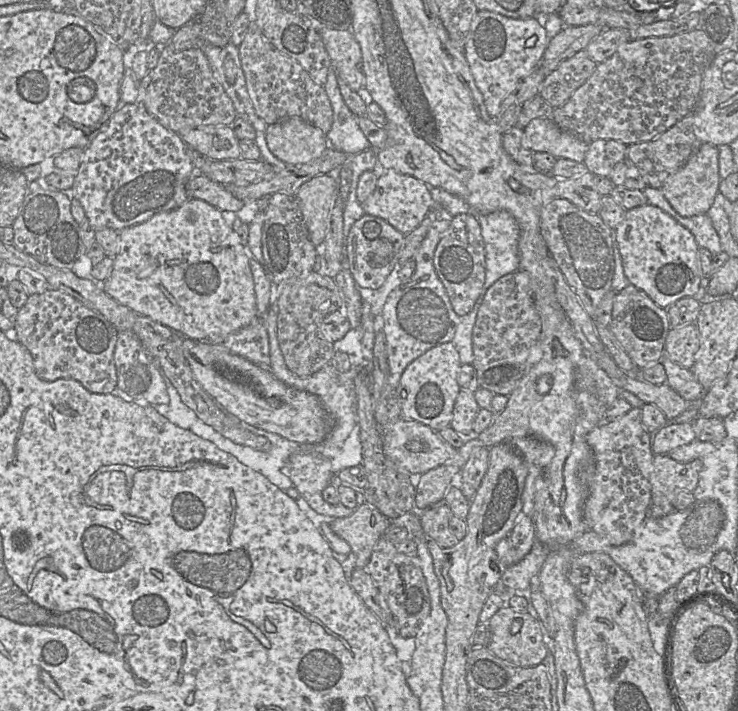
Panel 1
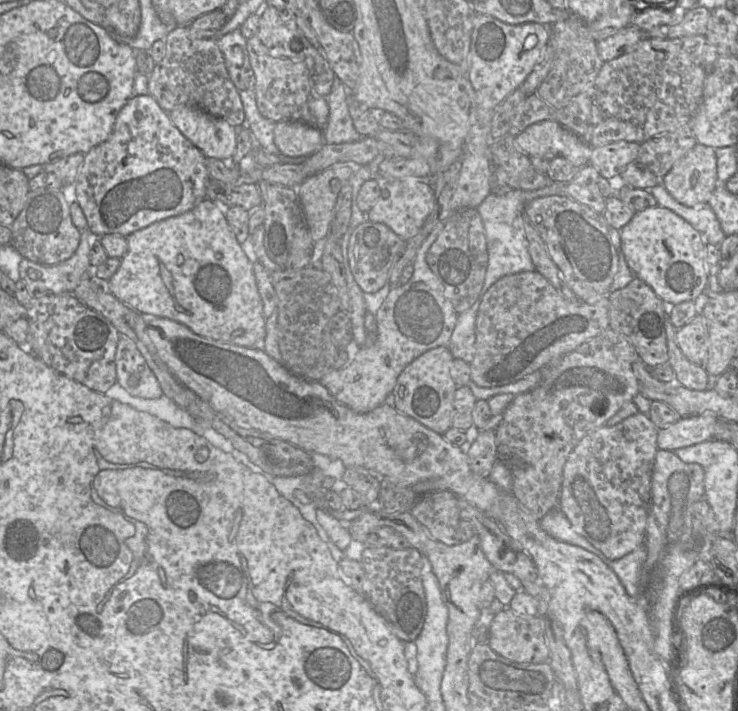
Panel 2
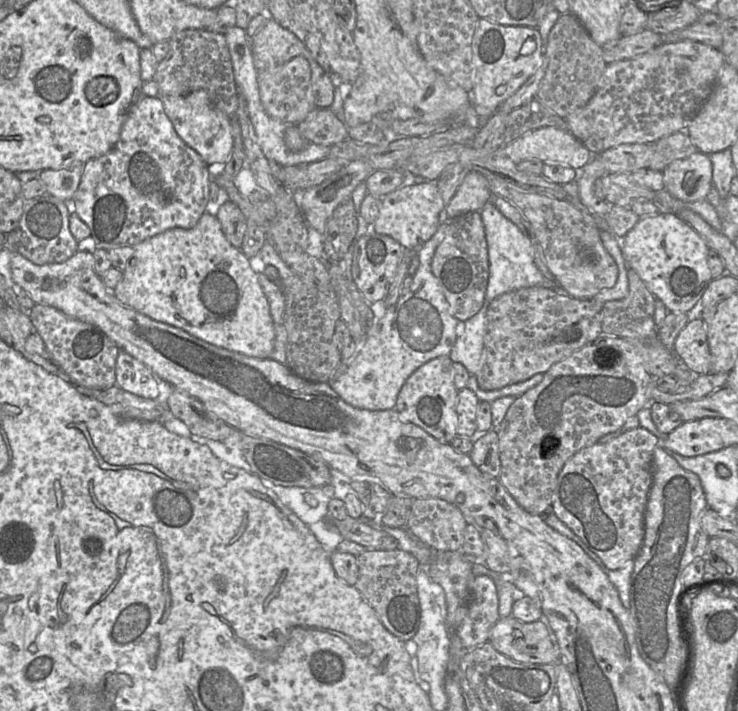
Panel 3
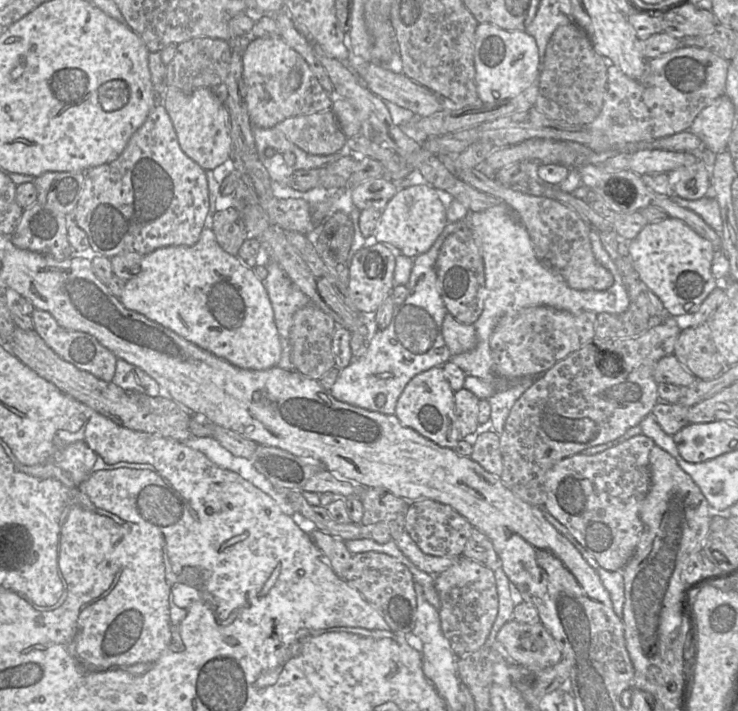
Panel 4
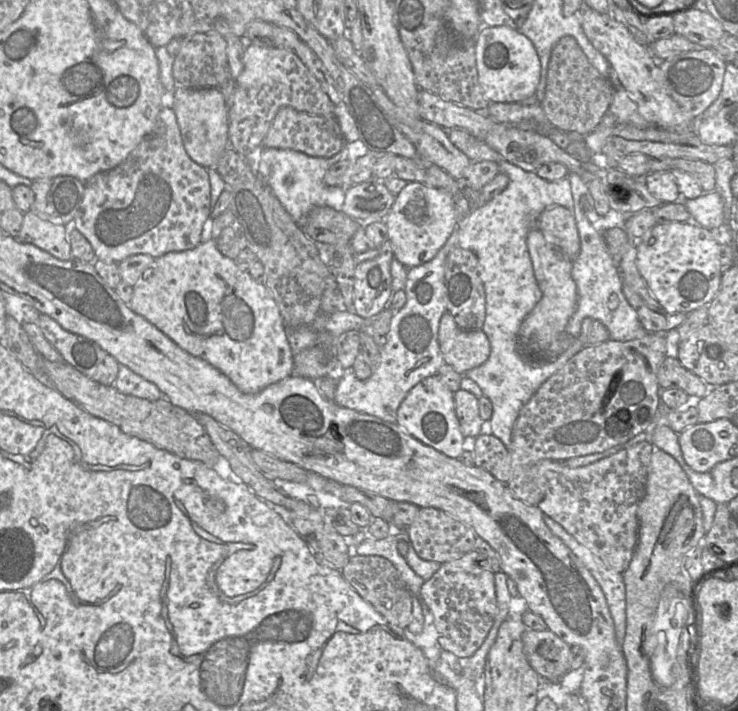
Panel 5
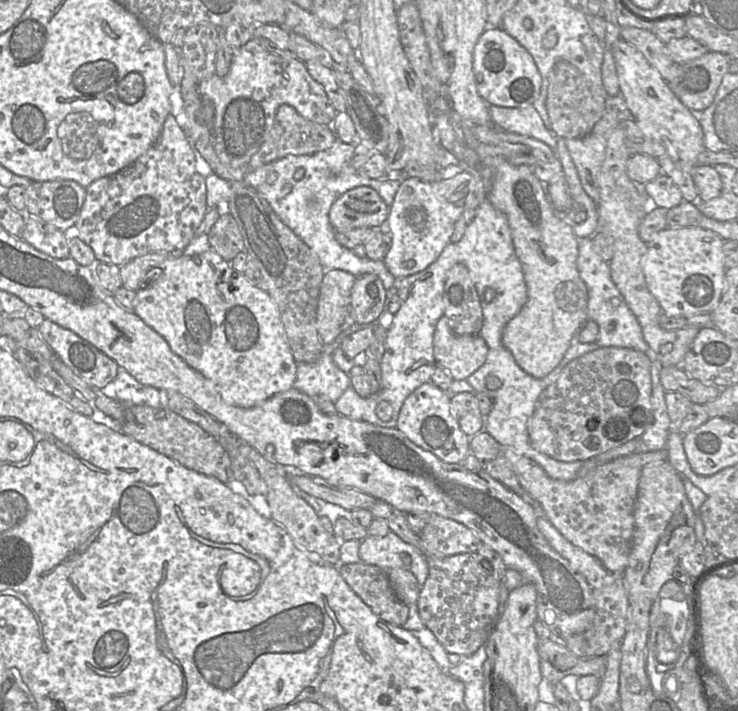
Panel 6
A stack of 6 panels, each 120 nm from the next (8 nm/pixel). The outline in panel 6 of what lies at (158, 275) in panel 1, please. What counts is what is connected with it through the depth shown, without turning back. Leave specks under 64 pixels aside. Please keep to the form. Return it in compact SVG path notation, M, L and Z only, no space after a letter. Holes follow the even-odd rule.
M214 250L197 255L171 254L161 274L136 291L133 312L161 335L171 350L207 378L222 399L236 407L251 408L294 386L297 363L287 342L276 303L267 292L251 284Z

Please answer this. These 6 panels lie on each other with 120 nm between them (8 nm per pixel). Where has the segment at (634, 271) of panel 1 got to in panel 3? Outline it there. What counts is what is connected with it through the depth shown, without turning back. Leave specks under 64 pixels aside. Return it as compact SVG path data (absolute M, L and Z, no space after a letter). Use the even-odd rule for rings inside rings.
M674 212L640 217L622 238L622 255L628 267L637 272L647 289L673 313L689 312L710 284L708 250L703 238Z

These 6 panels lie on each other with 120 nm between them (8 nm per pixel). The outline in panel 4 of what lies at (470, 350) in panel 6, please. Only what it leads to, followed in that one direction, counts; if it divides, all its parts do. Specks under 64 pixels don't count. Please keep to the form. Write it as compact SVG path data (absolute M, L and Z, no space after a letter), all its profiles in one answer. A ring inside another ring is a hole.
M448 312L443 320L442 335L451 356L470 351L477 344L477 335L473 325L458 322Z

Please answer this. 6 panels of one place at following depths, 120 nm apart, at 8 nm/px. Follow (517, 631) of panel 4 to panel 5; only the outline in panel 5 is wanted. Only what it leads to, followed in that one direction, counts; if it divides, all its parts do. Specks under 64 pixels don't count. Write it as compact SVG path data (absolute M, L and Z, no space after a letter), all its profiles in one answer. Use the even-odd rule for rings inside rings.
M526 629L522 642L529 664L543 680L558 682L571 670L571 647L549 629Z

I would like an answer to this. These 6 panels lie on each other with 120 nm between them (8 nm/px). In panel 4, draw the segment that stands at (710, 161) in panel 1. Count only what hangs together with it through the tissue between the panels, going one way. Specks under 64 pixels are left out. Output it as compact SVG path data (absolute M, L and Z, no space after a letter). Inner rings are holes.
M700 160L671 170L667 175L674 195L686 200L704 197L710 187L710 169Z

